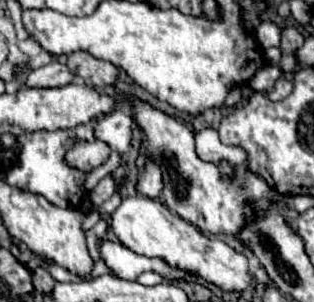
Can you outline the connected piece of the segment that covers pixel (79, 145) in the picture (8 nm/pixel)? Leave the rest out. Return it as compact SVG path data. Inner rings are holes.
M77 140L65 154L65 162L71 168L77 168L85 174L89 174L91 170L95 170L97 166L103 166L111 156L111 148L101 142L87 142L87 140Z

